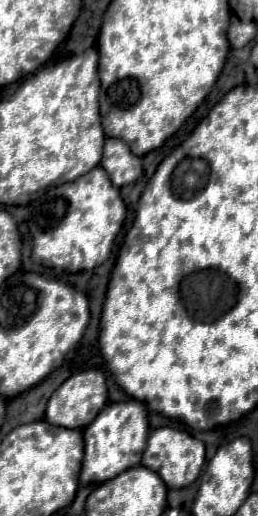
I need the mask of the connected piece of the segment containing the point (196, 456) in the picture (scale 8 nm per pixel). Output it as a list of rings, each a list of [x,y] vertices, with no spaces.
[[[160,427],[160,429],[152,431],[152,435],[148,439],[148,445],[142,455],[142,465],[156,471],[168,487],[180,489],[180,487],[188,487],[190,483],[196,481],[196,477],[200,475],[200,469],[204,465],[204,457],[206,457],[204,453],[206,453],[204,443],[194,439],[186,431],[172,429],[172,427]]]

